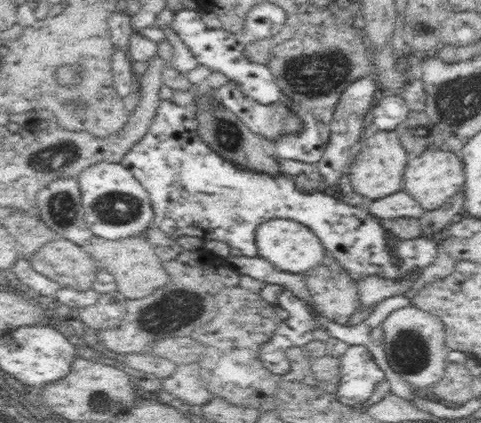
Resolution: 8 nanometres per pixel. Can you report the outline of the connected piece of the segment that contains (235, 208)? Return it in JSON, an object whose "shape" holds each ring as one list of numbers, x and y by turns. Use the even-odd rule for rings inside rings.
{"shape":[[162,100,148,133,139,143,132,146,120,163,130,169,135,179,148,191,153,216,155,216,152,218,152,225,163,231,169,239,176,240,183,235,192,235,203,241,210,239,223,241,230,247,239,249,242,255,257,257,259,248,255,244,255,229,265,221,279,218,292,219,306,225,323,242,326,251,356,282,371,275,397,281,407,277,411,271,429,267,437,259,436,237,407,240,391,236,391,232,366,211,364,206,345,205,343,201,325,194,320,189,301,193,294,177,284,172,281,174,255,172,255,170,239,168,223,159,198,136,198,122,192,105,179,106,171,100],[389,238,393,240,391,247,388,247,387,243]]}

